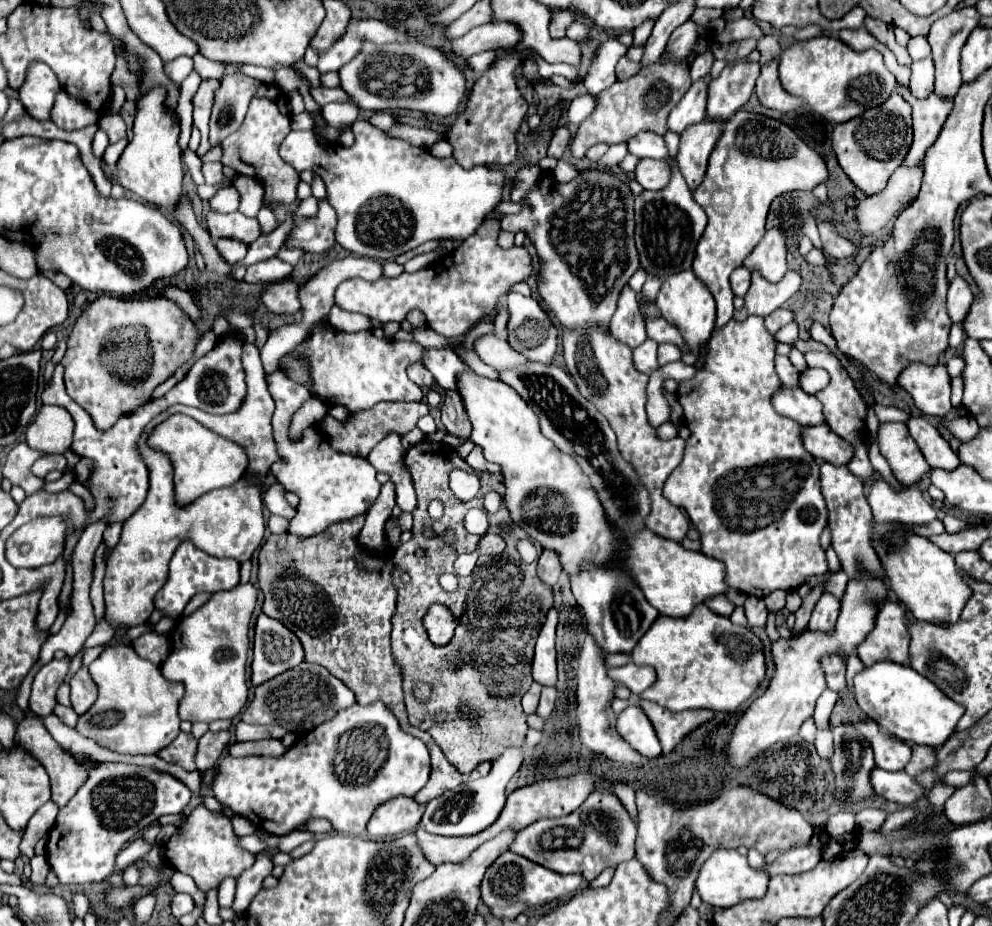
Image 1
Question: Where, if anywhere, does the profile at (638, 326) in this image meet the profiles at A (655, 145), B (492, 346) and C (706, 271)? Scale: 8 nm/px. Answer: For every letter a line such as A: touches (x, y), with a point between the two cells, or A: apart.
A: apart
B: apart
C: apart

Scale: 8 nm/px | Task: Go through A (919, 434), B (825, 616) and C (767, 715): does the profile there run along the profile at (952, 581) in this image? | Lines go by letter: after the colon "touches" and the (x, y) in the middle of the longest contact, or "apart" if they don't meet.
A: apart
B: apart
C: touches (888, 586)

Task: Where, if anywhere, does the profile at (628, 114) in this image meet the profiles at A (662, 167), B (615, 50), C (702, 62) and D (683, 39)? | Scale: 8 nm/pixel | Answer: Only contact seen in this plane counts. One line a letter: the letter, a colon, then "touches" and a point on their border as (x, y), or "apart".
A: apart
B: touches (607, 87)
C: touches (689, 73)
D: touches (676, 62)

